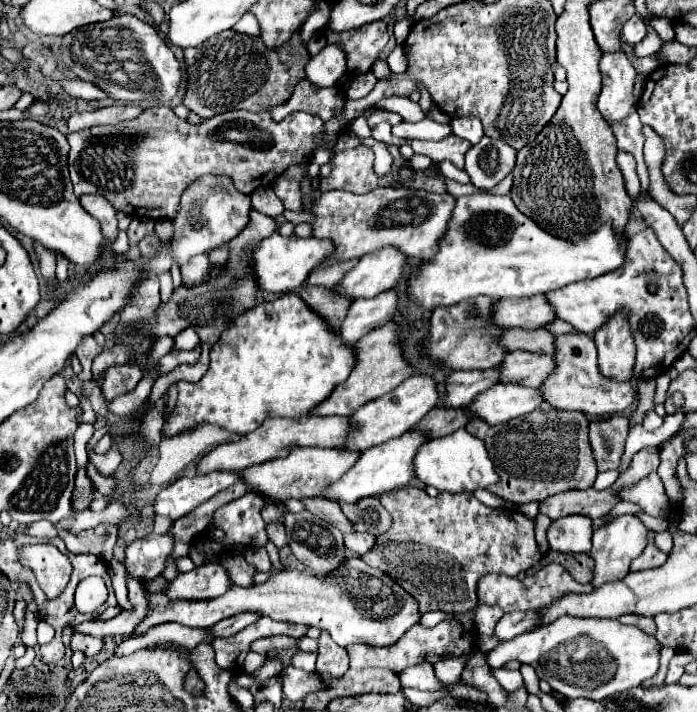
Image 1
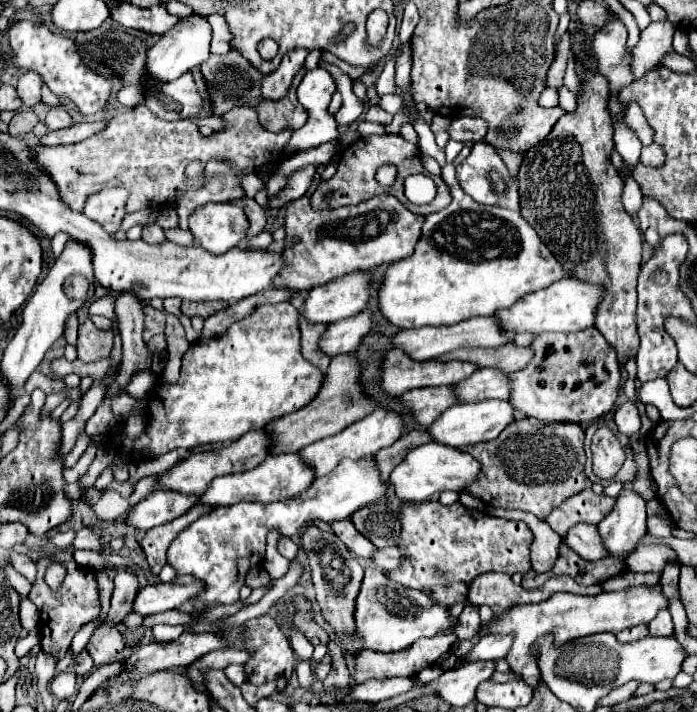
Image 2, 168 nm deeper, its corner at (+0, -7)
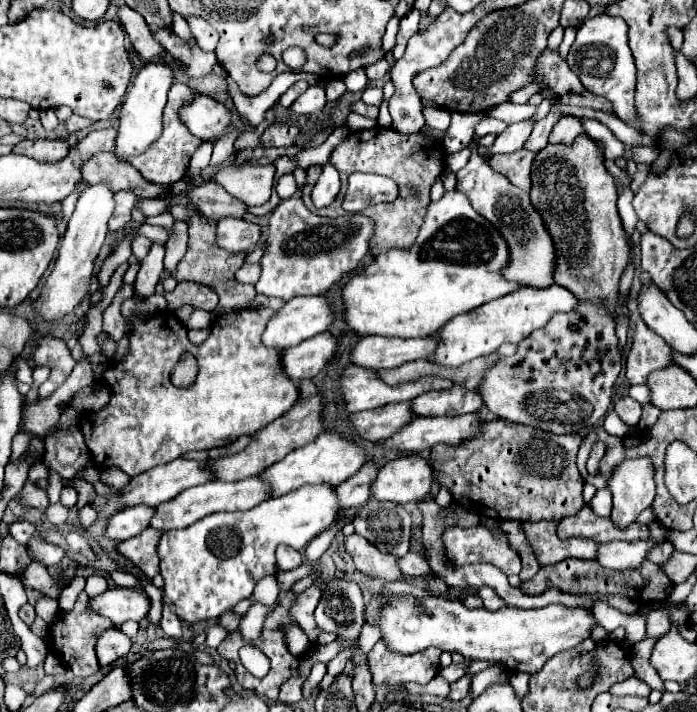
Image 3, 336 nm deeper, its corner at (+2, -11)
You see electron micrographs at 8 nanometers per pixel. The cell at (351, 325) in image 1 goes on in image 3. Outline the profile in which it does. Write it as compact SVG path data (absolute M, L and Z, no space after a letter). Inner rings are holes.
M329 332L313 336L295 348L287 348L281 352L279 362L283 372L293 380L301 382L305 378L313 378L325 364L331 360L335 352L335 338Z

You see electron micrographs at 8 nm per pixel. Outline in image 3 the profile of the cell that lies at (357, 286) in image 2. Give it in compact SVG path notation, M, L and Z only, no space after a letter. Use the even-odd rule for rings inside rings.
M299 296L289 300L267 322L261 336L269 348L291 348L319 332L325 332L333 316L329 314L329 302L321 296Z

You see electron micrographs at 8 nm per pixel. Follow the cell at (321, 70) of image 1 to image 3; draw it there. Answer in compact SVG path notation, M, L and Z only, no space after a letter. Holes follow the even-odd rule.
M309 86L307 92L303 92L291 106L289 106L289 114L291 118L299 118L299 116L311 116L321 112L325 106L325 90L321 86Z

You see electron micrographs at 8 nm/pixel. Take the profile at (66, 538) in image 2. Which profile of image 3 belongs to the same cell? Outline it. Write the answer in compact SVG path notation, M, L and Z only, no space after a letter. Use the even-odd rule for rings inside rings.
M31 562L29 564L29 568L23 572L23 584L25 584L25 588L29 588L29 590L37 590L37 592L41 592L41 594L45 594L45 596L49 596L49 598L59 598L59 594L61 594L61 588L55 584L55 580L49 576L49 572L47 572L47 568L43 566L43 564L39 564L39 562Z

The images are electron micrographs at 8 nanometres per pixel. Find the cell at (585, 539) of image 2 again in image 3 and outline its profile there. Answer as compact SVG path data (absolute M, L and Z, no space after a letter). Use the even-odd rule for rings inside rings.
M653 522L649 528L651 538L633 540L633 542L607 542L599 546L597 560L601 566L611 570L637 570L645 562L647 554L667 538L667 530L659 522Z

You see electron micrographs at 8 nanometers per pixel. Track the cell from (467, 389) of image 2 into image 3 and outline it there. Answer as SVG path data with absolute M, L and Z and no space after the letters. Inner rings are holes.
M461 386L439 392L425 392L411 400L411 410L415 416L459 416L477 412L481 406L481 396L477 392L467 392Z

